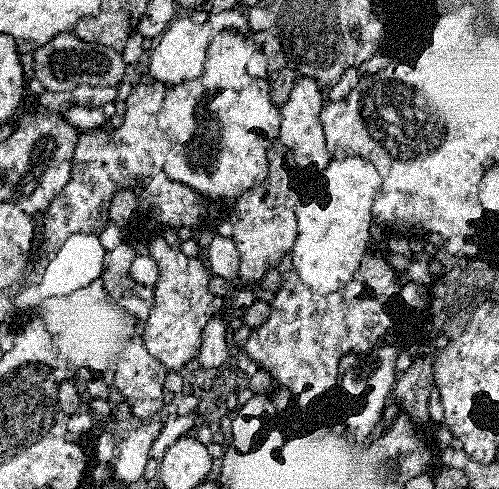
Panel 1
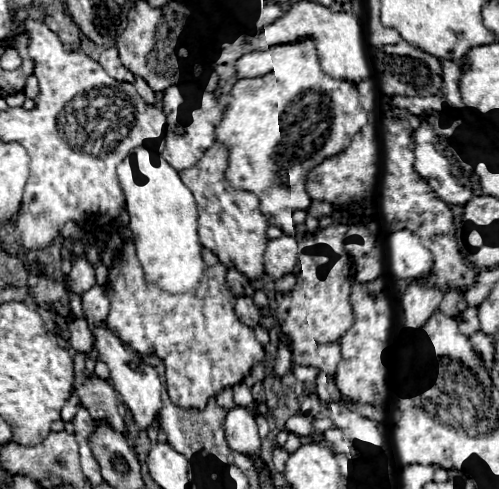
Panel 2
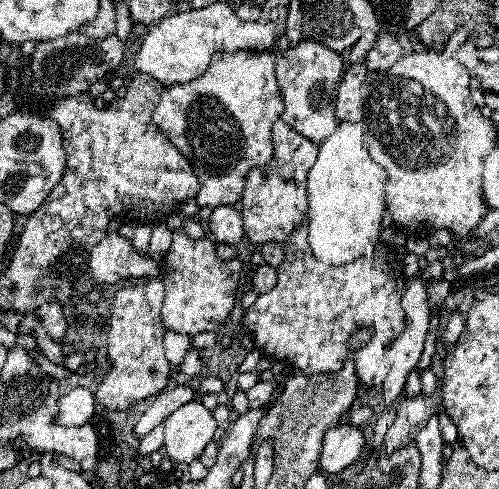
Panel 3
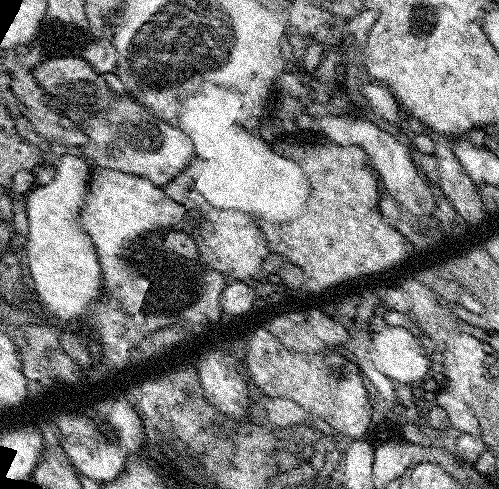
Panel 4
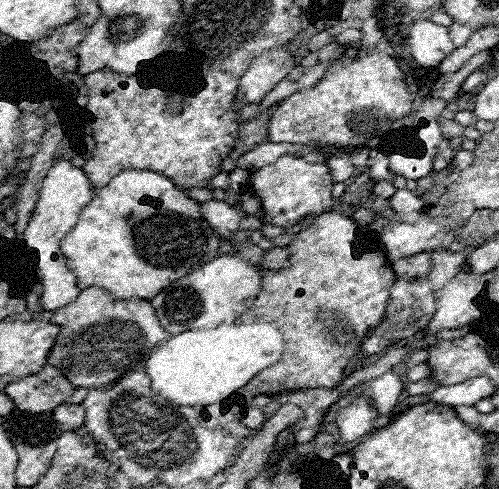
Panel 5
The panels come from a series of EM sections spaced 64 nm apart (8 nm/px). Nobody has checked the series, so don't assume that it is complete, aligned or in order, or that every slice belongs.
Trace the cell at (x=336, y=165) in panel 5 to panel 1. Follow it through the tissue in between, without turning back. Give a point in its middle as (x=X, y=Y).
(x=188, y=402)

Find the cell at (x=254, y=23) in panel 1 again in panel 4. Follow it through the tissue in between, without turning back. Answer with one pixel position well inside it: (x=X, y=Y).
(x=44, y=175)

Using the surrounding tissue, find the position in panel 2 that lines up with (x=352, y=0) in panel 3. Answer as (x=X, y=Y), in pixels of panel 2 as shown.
(x=147, y=41)

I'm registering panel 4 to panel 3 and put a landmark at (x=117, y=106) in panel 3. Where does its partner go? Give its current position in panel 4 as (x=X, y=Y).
(x=109, y=350)

